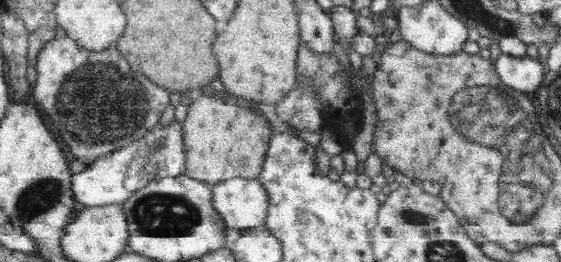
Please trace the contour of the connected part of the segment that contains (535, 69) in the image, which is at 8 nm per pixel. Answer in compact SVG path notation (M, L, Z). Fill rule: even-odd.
M494 52L491 60L493 69L504 86L526 94L532 94L537 89L545 73L537 60L527 56L518 58Z

